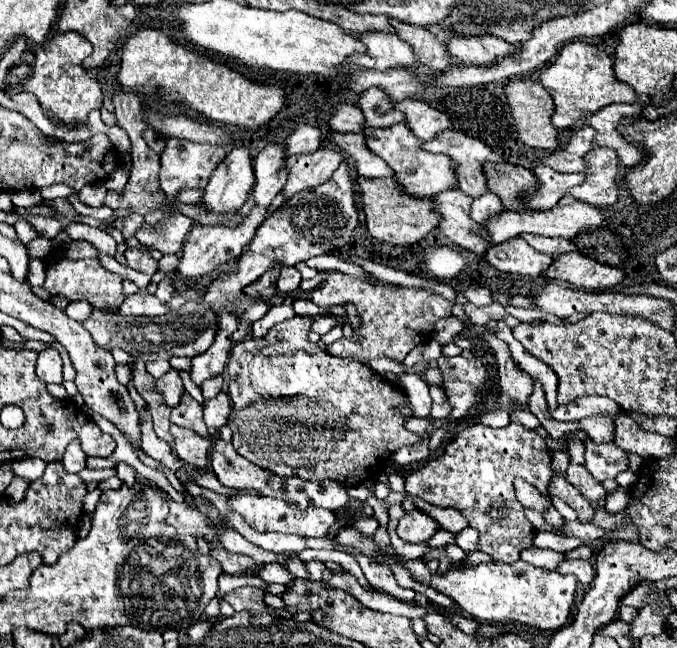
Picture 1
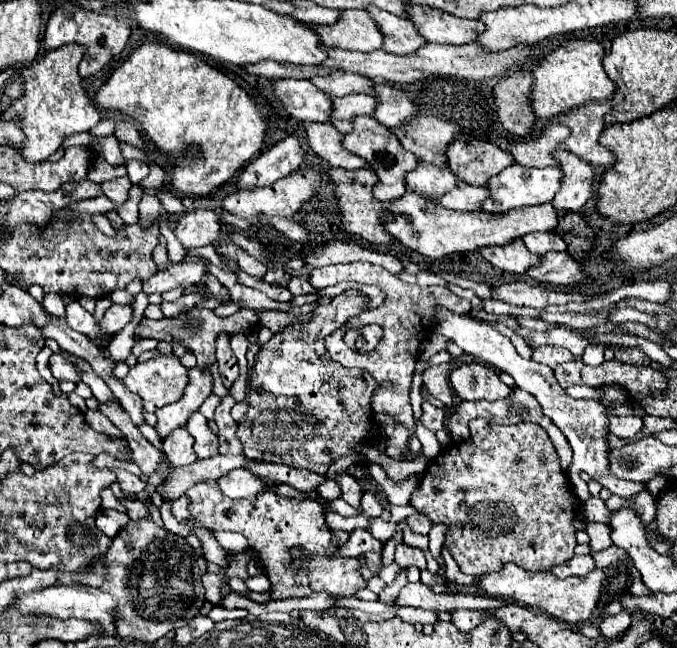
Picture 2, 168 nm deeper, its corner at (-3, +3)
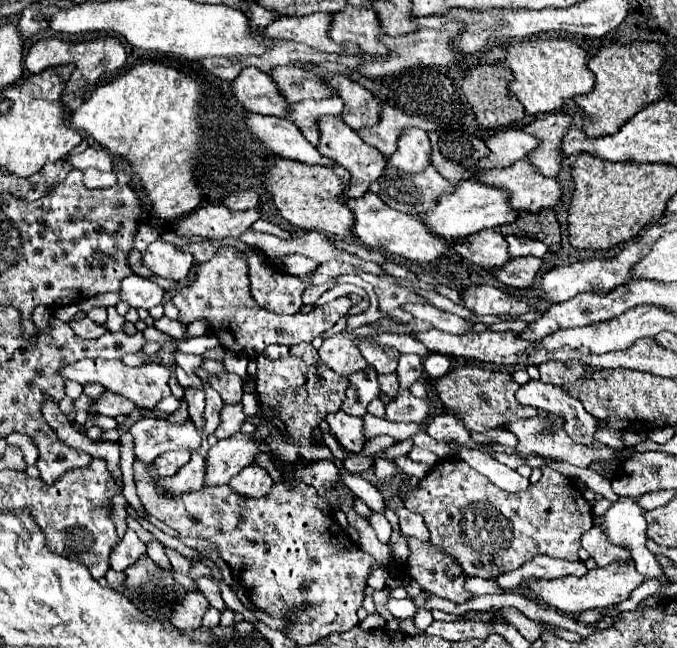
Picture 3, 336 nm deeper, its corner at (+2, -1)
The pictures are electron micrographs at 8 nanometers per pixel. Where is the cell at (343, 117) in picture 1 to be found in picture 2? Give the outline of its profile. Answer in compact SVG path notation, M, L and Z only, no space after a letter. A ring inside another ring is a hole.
M279 79L275 81L275 93L283 101L283 107L297 117L299 121L313 121L313 123L331 123L331 113L335 109L333 97L321 89L317 89L309 79Z

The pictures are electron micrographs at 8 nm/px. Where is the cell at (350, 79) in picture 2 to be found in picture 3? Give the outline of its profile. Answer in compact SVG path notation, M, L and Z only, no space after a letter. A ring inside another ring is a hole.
M286 65L272 69L270 77L276 83L280 95L286 99L286 103L298 103L304 99L326 99L334 95L334 91L324 85L322 77L318 77L314 69Z

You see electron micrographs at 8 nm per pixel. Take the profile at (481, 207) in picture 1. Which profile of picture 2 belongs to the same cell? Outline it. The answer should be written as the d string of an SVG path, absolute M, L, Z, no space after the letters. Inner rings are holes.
M459 183L457 189L439 197L437 203L441 203L447 209L453 209L453 211L479 211L487 197L489 197L489 193L485 187Z

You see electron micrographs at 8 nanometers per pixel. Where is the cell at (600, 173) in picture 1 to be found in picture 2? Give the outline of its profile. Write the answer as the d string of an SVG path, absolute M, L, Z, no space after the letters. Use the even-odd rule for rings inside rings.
M565 147L555 149L555 157L559 157L563 173L567 173L567 177L563 177L563 185L553 199L553 205L559 211L581 211L593 195L595 165L587 165L587 161L567 151Z

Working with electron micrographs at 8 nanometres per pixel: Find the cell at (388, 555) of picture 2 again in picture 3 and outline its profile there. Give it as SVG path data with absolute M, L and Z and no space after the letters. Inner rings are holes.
M379 567L372 573L370 579L368 579L367 581L367 584L375 591L382 590L385 587L386 578L388 577L388 575L389 575L388 568Z

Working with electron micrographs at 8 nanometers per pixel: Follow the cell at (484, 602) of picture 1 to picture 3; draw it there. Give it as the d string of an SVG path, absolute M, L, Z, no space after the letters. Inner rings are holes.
M630 559L626 563L616 561L606 567L598 567L590 573L586 573L584 577L558 577L554 581L530 581L530 585L526 585L526 587L546 607L552 607L562 613L578 615L588 609L606 609L606 607L614 607L614 605L626 601L630 597L630 593L644 581L646 581L644 575L636 571L634 561Z

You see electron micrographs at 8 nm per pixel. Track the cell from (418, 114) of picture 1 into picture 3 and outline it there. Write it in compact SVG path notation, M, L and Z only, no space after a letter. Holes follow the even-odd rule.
M342 75L326 77L324 83L328 87L332 87L338 97L344 99L342 121L346 125L350 125L352 129L362 129L362 127L374 125L374 121L378 121L378 109L380 109L382 101L376 99L362 85L358 85L356 81L350 81L348 77L342 77Z

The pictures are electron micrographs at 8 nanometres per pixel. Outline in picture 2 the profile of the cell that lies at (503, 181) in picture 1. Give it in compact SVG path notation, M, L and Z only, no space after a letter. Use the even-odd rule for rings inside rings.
M455 141L451 145L451 171L465 183L469 185L479 185L485 187L489 179L499 175L501 169L509 167L515 163L513 155L495 147L493 143L487 141Z

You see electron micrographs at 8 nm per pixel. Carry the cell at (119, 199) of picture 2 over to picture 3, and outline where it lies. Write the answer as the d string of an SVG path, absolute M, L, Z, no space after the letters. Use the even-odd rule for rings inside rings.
M86 169L82 181L88 189L104 189L104 187L112 187L114 183L118 183L118 179L112 171L104 173L104 171L98 171L98 169Z

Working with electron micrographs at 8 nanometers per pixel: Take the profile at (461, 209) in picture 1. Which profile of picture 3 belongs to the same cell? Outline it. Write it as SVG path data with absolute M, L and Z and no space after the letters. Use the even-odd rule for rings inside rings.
M416 127L404 129L398 139L398 147L390 155L388 163L406 173L418 173L430 165L430 141L426 131Z

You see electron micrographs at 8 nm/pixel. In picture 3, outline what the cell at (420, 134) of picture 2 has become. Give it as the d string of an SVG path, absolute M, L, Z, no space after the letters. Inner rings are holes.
M382 105L380 107L380 119L376 125L372 127L364 127L358 129L356 133L362 137L362 141L366 141L368 145L376 147L382 155L392 155L396 149L396 141L398 141L398 133L402 133L402 129L406 129L408 125L420 127L424 131L434 131L436 125L430 123L424 117L418 115L406 115L404 111L390 107L390 105Z

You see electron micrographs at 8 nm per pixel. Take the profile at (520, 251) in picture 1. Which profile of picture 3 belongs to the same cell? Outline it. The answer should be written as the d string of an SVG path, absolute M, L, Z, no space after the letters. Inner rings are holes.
M482 229L480 233L474 233L458 241L454 249L470 263L482 269L492 269L492 267L504 265L511 259L508 253L508 243L504 238L496 229Z

